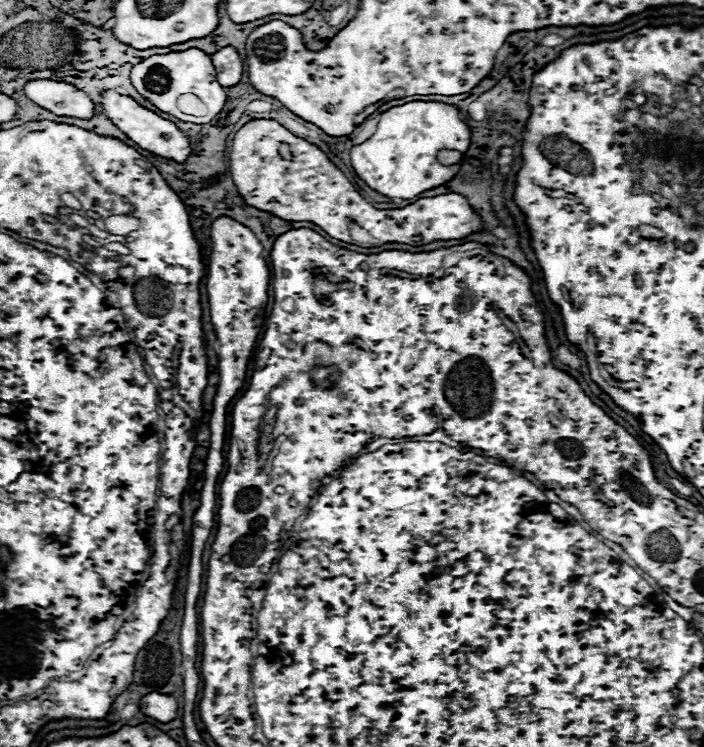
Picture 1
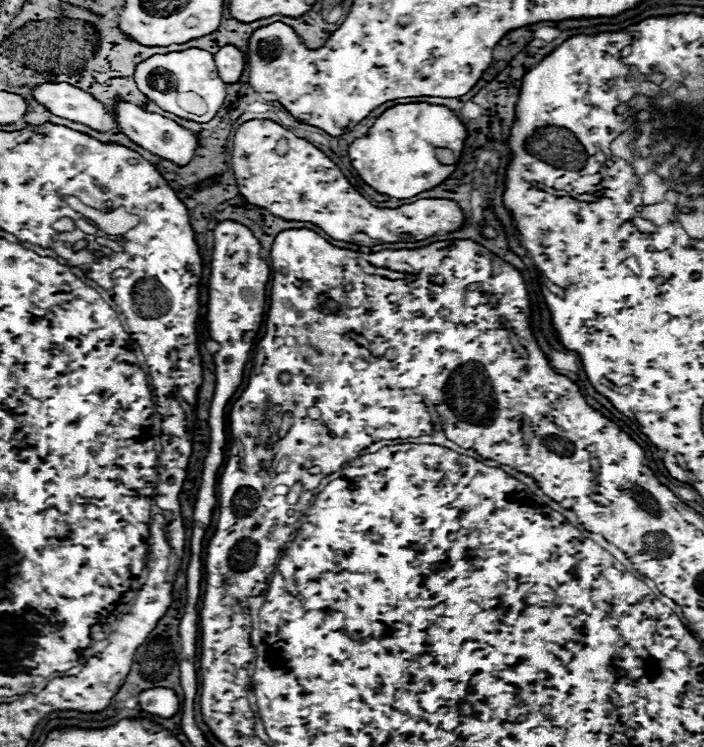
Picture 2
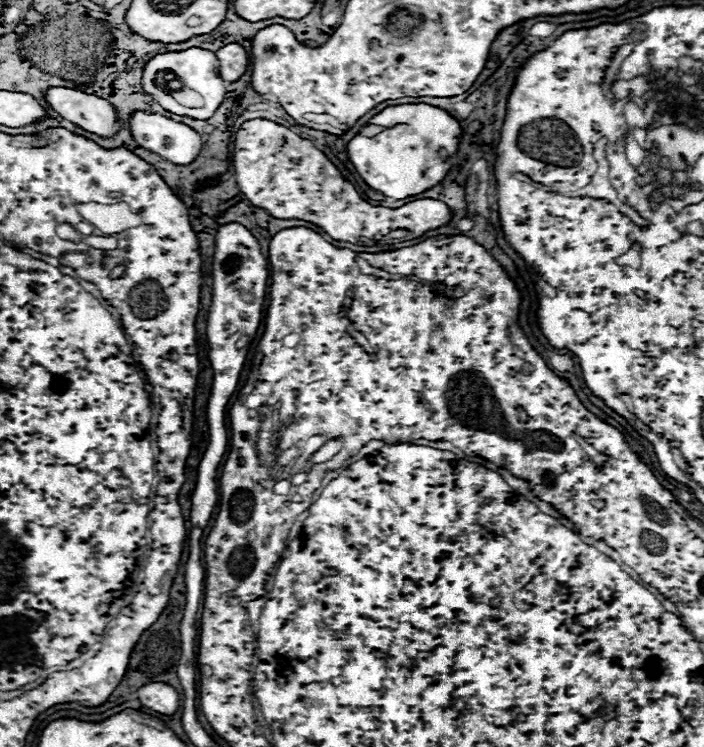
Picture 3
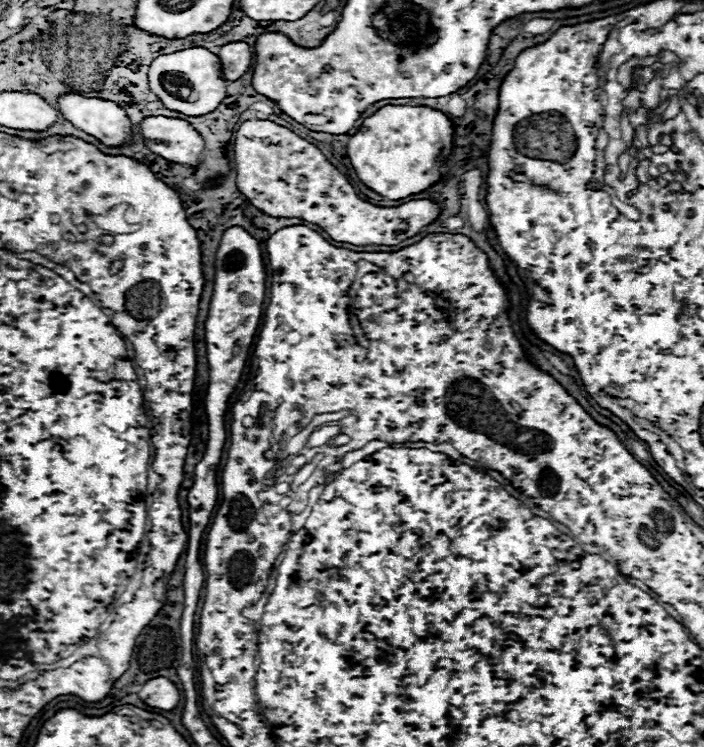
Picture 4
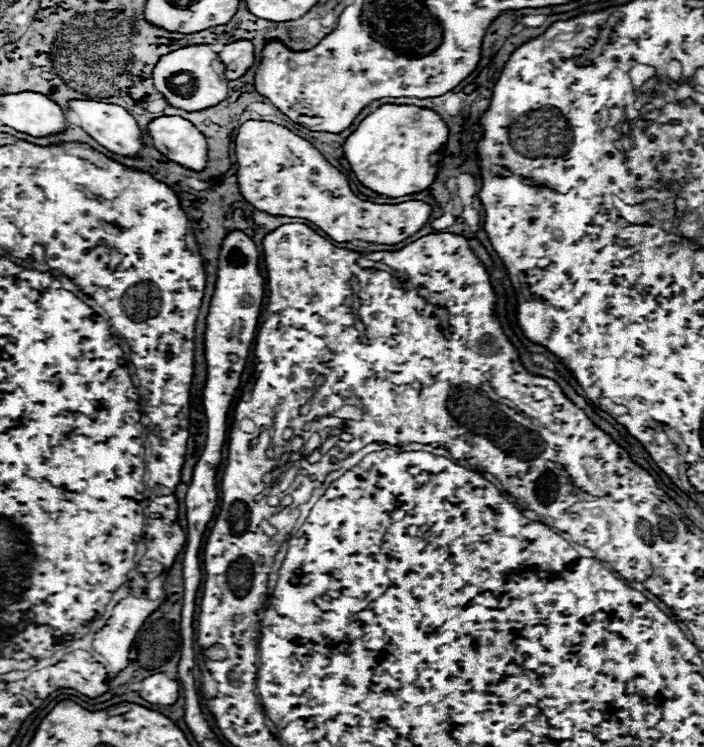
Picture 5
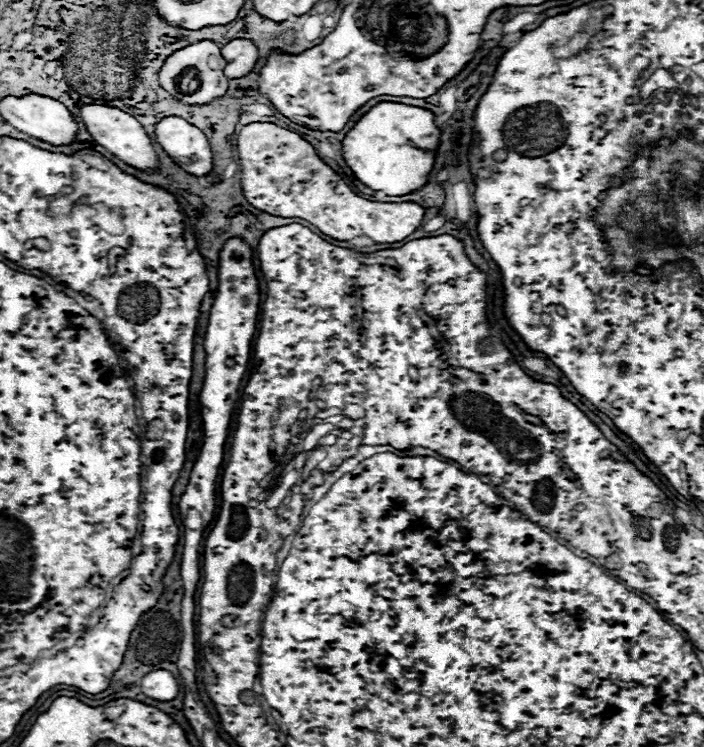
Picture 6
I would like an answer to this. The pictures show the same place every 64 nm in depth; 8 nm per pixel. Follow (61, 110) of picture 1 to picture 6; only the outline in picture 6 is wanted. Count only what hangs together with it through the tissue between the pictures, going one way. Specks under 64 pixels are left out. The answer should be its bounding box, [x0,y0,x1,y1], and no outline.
[80,104,158,170]

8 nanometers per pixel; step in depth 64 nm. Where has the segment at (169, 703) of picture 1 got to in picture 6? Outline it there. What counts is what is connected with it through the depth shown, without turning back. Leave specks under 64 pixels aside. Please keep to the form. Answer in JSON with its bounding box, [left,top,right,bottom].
[140,670,178,702]

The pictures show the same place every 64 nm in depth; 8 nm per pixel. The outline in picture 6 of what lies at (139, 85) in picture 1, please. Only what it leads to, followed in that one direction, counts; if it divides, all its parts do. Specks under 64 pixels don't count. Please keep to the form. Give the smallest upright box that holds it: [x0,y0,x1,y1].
[158,40,228,106]

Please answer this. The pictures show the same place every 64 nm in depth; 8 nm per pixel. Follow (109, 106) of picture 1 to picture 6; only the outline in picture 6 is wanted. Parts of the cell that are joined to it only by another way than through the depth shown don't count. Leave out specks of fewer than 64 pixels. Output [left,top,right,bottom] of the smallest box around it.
[156,116,212,176]

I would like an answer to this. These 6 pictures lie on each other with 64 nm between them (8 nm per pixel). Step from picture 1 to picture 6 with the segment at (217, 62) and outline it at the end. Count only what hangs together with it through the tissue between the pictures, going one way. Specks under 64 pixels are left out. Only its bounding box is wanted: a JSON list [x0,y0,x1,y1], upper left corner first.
[222,38,258,80]

